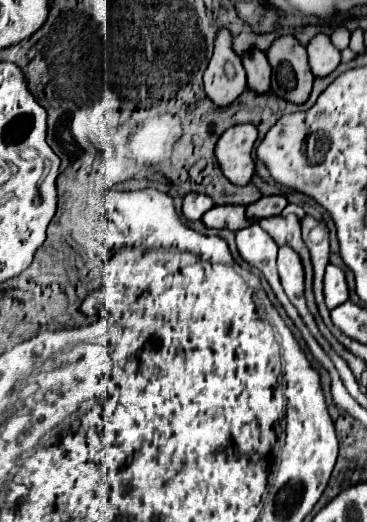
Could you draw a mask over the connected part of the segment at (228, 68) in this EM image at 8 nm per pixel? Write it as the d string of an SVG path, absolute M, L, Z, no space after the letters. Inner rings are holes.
M220 28L214 42L212 60L204 72L204 88L216 106L228 106L246 88L242 58L232 48L232 34Z

